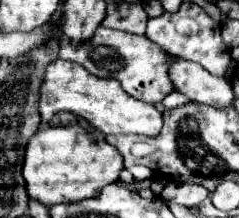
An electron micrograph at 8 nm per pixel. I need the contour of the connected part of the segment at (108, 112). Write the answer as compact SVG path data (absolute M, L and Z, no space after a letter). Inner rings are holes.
M55 61L47 67L39 111L43 117L43 125L57 113L57 111L71 111L91 125L95 125L105 135L119 135L119 133L139 133L155 137L163 127L163 115L155 109L155 105L139 103L139 99L127 95L123 87L115 79L99 79L91 75L87 69L79 67L71 61Z

